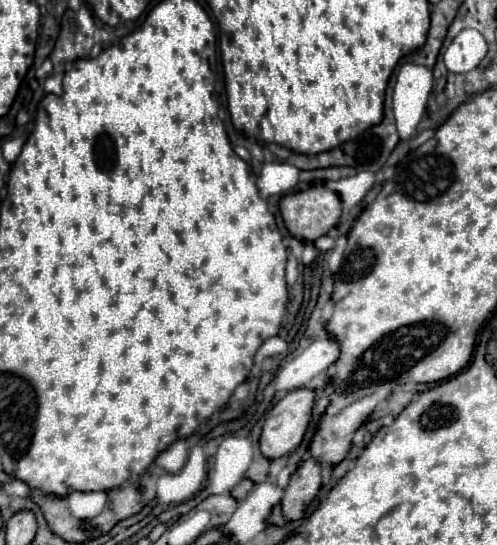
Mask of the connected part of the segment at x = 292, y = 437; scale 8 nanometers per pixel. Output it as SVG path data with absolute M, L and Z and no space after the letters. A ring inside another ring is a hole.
M294 389L268 413L260 437L260 451L268 459L290 455L304 439L306 427L312 421L316 391Z

